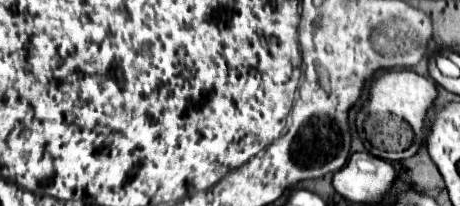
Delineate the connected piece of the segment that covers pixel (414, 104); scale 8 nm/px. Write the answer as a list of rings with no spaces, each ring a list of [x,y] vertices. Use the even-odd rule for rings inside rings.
[[[392,69],[392,71],[386,71],[384,75],[380,75],[372,89],[370,89],[370,97],[366,101],[366,105],[360,109],[364,115],[376,115],[376,113],[392,113],[392,115],[398,115],[402,119],[406,119],[410,123],[410,127],[414,129],[416,133],[416,141],[410,149],[404,151],[404,159],[406,157],[412,157],[420,145],[422,145],[422,127],[424,127],[424,121],[426,121],[426,113],[428,109],[434,105],[438,97],[438,89],[436,89],[436,83],[432,79],[426,79],[410,69]]]

